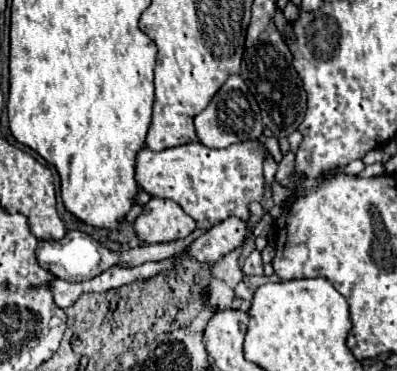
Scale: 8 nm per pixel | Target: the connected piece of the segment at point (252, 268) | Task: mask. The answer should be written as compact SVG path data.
M254 250L254 252L246 258L246 262L244 262L244 266L242 266L242 272L244 272L244 274L262 274L262 258L260 258L260 252L258 252L258 250Z

